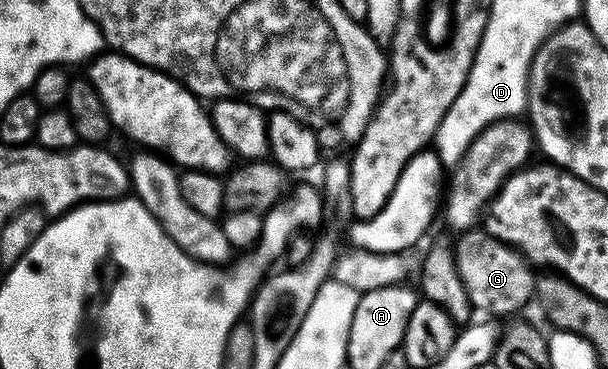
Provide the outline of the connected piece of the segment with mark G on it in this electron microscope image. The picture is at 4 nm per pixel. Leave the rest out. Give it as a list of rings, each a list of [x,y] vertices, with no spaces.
[[[485,231],[476,232],[463,236],[467,237],[462,241],[462,250],[459,248],[456,253],[460,279],[466,285],[471,306],[486,313],[514,313],[524,308],[535,296],[535,270],[513,245],[506,245]]]

